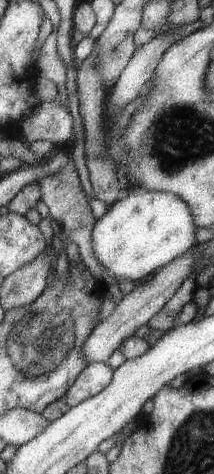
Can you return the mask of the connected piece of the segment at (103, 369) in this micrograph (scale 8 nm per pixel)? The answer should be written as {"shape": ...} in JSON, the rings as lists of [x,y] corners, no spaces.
{"shape":[[[93,362],[87,364],[64,393],[66,405],[71,407],[80,404],[83,400],[99,393],[109,385],[112,371],[113,369],[107,363]]]}

